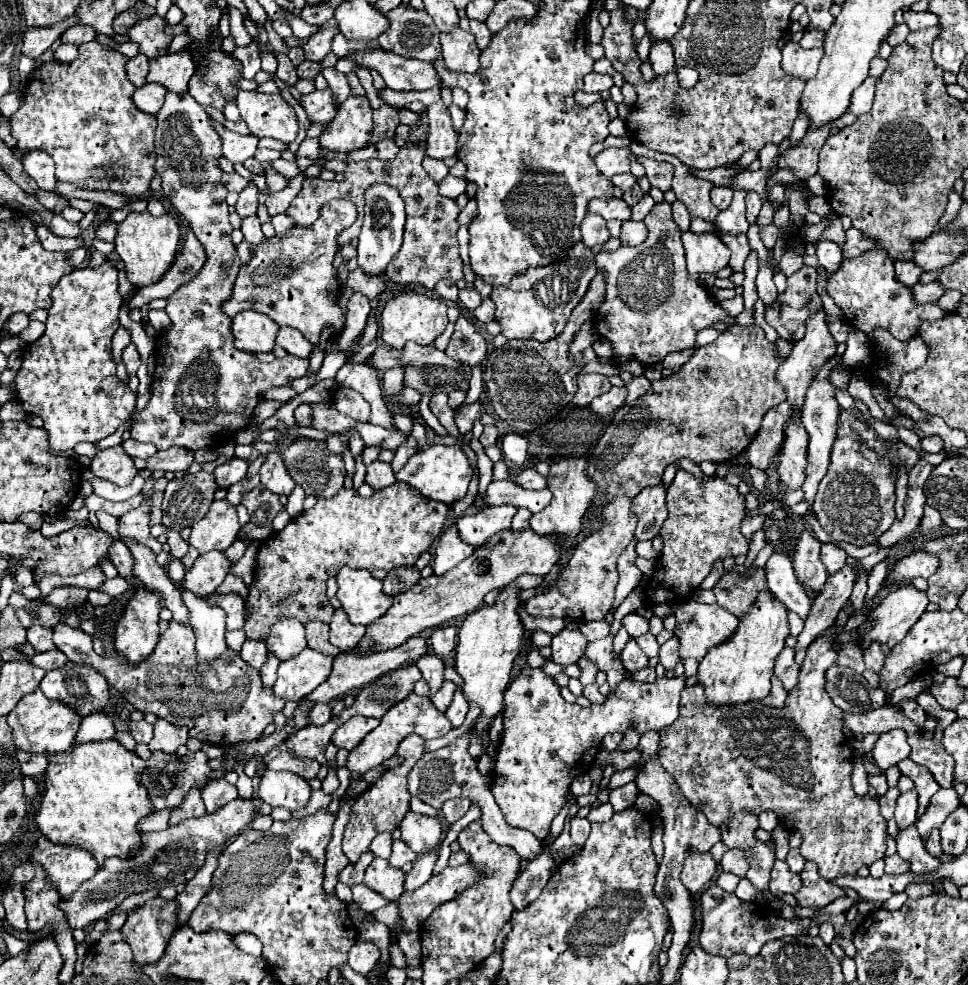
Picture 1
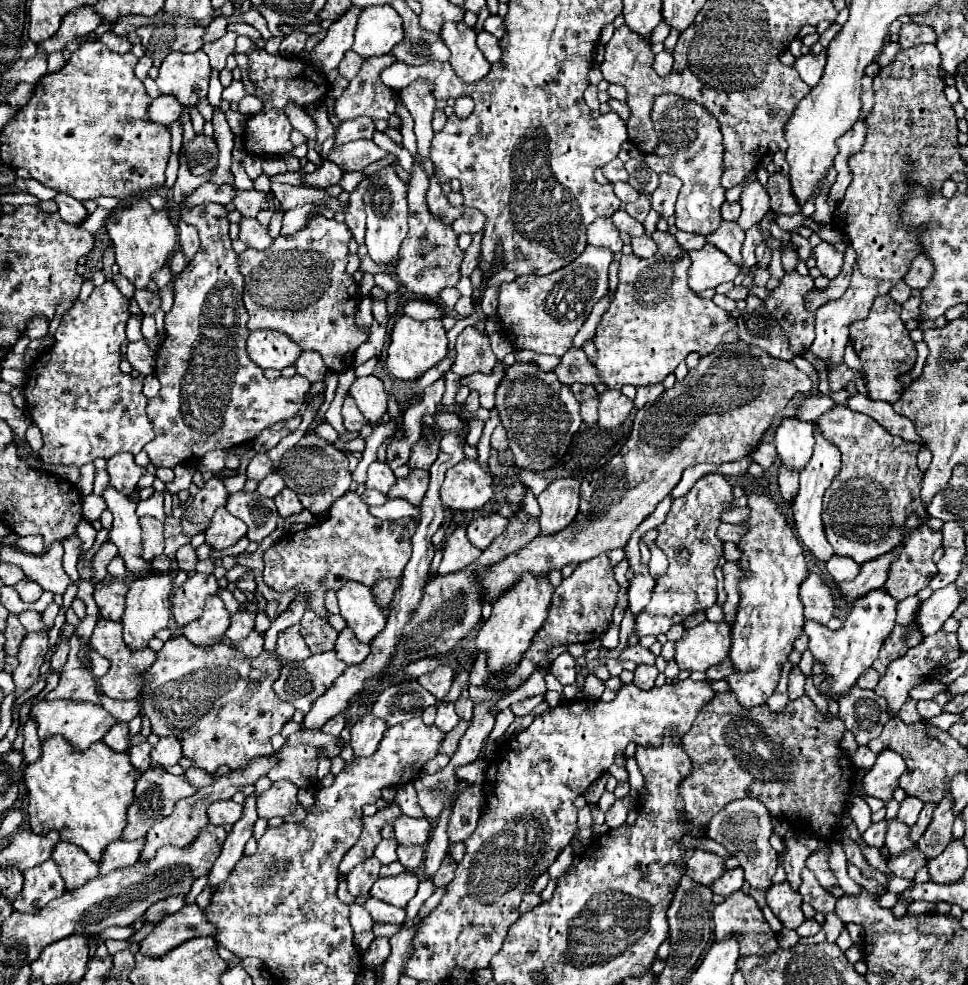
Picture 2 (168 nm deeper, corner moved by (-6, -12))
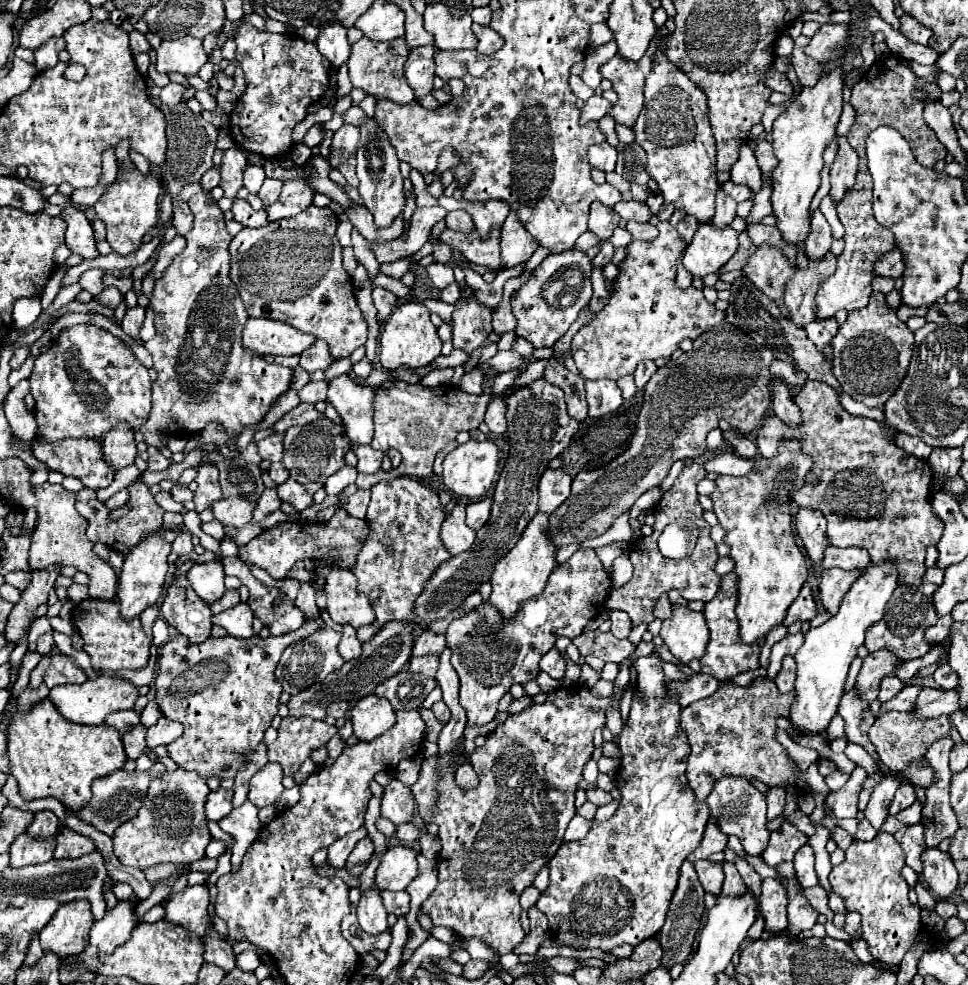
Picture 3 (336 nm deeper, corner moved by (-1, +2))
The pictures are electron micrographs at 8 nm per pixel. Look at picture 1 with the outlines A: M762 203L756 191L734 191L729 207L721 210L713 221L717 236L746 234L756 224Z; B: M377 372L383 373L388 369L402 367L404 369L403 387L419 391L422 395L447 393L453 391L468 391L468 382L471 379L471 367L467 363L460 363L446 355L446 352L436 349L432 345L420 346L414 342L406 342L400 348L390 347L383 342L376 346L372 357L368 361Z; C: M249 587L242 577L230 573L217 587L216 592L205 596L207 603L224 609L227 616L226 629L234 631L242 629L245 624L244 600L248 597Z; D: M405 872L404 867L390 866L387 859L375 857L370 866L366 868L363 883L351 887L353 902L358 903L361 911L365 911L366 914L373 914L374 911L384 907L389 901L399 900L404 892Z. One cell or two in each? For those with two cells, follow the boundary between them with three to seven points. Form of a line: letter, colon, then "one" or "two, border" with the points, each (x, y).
A: two, border (747, 191), (744, 198), (744, 211), (745, 218), (751, 225)
B: one
C: two, border (214, 592), (225, 593), (235, 591), (243, 600)
D: two, border (362, 884), (378, 892), (388, 901)

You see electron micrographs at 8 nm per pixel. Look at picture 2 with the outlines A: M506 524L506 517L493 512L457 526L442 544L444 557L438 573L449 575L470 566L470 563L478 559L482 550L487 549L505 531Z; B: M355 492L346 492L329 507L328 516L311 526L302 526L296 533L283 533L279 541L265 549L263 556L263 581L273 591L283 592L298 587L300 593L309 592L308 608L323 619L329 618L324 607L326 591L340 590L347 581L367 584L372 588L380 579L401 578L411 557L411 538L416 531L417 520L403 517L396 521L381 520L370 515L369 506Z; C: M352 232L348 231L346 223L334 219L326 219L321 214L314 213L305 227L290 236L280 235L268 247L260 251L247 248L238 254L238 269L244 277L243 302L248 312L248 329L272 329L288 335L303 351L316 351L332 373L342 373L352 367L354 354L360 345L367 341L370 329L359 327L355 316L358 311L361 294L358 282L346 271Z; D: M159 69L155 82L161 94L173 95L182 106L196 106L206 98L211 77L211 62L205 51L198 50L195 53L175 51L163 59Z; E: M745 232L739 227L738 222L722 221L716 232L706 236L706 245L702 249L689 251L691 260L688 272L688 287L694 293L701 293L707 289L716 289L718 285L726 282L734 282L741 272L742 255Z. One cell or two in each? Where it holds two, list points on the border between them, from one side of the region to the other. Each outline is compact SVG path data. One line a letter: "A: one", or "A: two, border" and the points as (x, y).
A: two, border (467, 524), (467, 538), (481, 550)
B: one
C: one
D: one
E: two, border (707, 242), (713, 244), (740, 266)

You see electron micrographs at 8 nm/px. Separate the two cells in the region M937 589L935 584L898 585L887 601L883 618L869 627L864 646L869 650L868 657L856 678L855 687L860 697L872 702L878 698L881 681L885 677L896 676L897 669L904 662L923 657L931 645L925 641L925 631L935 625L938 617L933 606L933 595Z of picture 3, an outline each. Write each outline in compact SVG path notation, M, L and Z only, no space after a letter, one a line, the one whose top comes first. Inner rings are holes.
M923 582L919 585L898 585L891 594L891 599L887 601L883 618L871 625L866 633L864 646L869 650L869 654L886 648L904 662L923 657L931 649L931 645L925 641L925 631L938 621L933 606L933 595L936 589L935 584Z
M881 648L868 655L862 663L855 687L861 698L872 702L878 698L881 681L885 677L896 676L898 667L904 661L889 649Z

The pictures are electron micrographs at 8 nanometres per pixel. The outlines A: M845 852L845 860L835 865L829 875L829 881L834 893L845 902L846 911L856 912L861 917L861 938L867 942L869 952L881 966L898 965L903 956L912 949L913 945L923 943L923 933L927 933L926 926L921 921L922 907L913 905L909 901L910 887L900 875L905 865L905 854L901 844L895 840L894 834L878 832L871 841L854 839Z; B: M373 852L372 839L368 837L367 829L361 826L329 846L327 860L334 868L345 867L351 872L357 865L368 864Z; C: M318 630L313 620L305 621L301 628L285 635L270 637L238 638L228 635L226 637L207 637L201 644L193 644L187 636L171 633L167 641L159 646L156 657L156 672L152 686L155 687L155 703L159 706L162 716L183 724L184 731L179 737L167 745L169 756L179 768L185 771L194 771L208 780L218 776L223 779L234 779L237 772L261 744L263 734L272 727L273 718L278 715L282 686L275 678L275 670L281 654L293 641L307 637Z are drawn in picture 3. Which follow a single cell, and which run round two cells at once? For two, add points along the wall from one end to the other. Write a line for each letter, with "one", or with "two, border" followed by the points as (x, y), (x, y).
A: one
B: two, border (367, 836), (362, 838), (353, 847), (346, 858), (344, 866)
C: one

